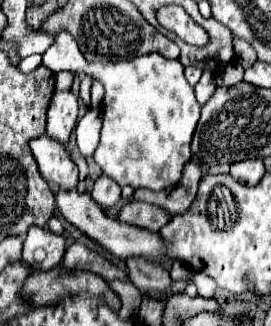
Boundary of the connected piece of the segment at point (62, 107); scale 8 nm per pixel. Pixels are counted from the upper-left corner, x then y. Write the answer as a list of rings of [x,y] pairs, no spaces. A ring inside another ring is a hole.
[[[55,91],[47,113],[47,135],[67,143],[77,123],[77,97],[71,91]]]

